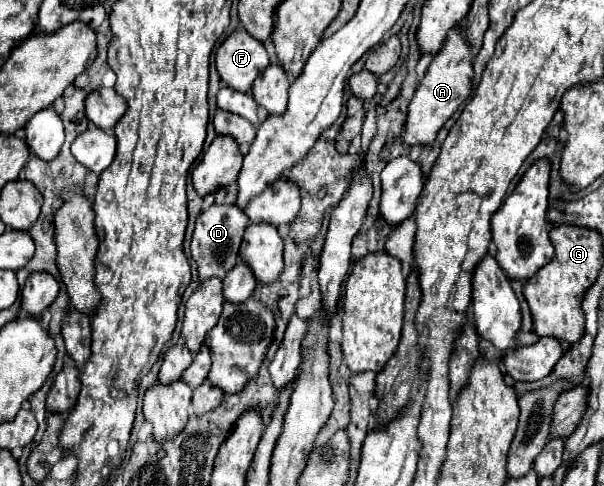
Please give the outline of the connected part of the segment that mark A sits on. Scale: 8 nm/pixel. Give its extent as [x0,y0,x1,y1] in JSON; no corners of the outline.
[402,27,474,145]

